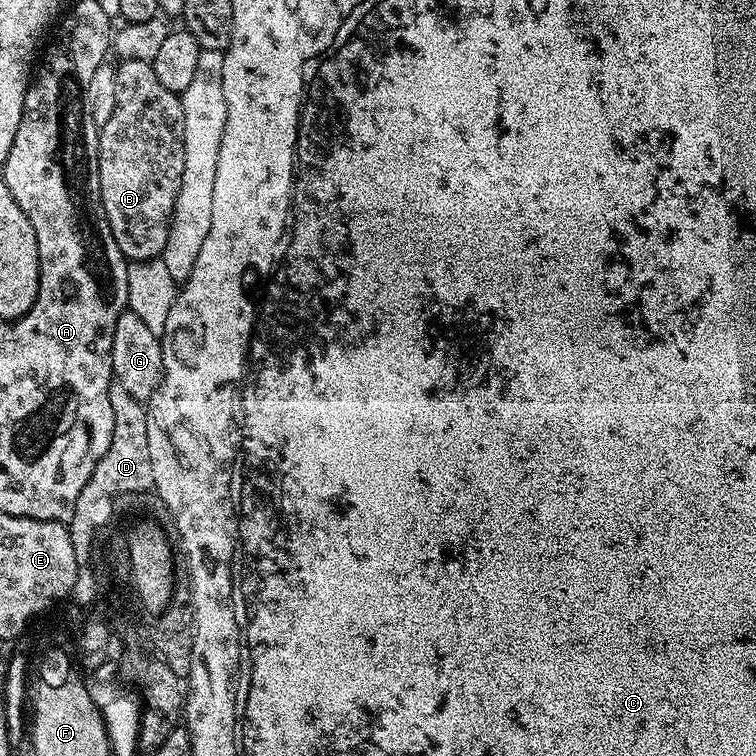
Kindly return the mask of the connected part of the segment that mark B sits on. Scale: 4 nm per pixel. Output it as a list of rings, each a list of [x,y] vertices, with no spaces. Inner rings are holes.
[[[120,60],[116,68],[114,114],[110,114],[110,122],[103,124],[98,135],[98,186],[102,210],[106,214],[110,234],[114,234],[114,242],[118,242],[118,250],[122,250],[129,262],[163,257],[178,186],[182,186],[184,115],[179,95],[166,90],[166,86],[158,82],[158,74],[154,74],[149,61]]]

